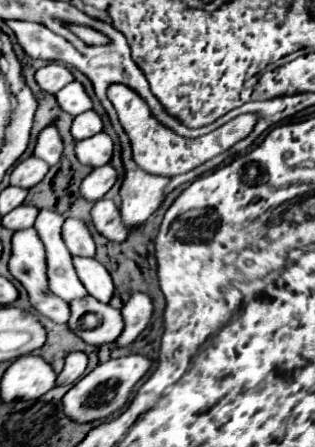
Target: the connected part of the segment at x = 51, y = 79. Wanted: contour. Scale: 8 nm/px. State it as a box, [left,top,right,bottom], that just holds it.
[36,63,74,93]

